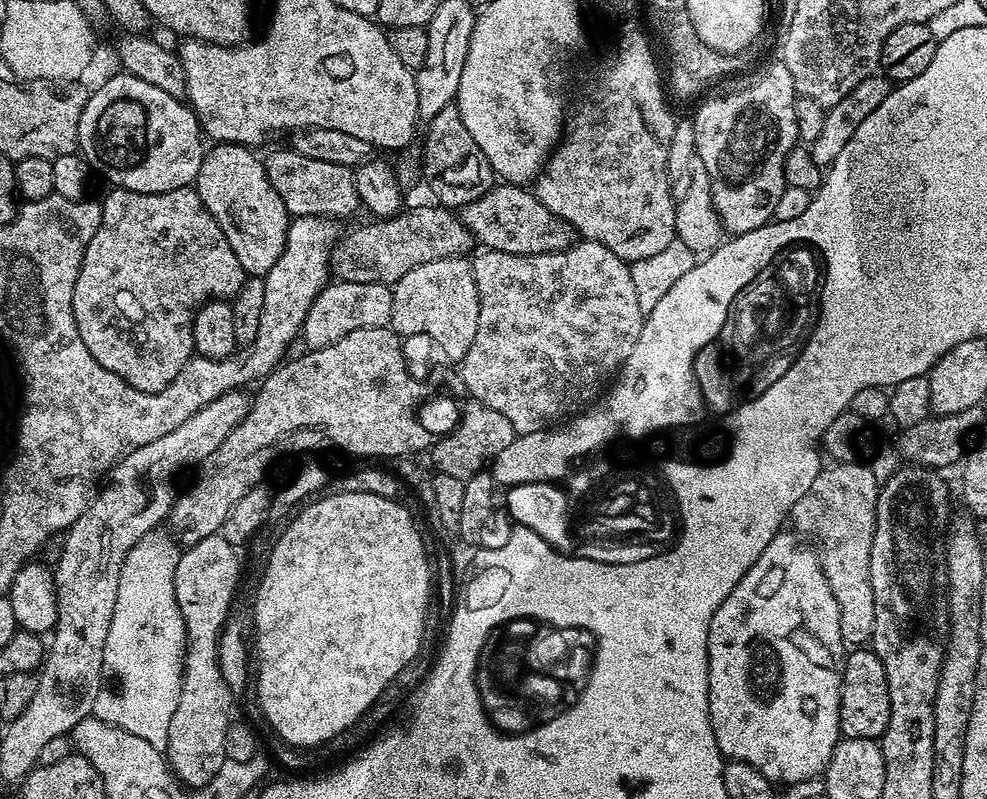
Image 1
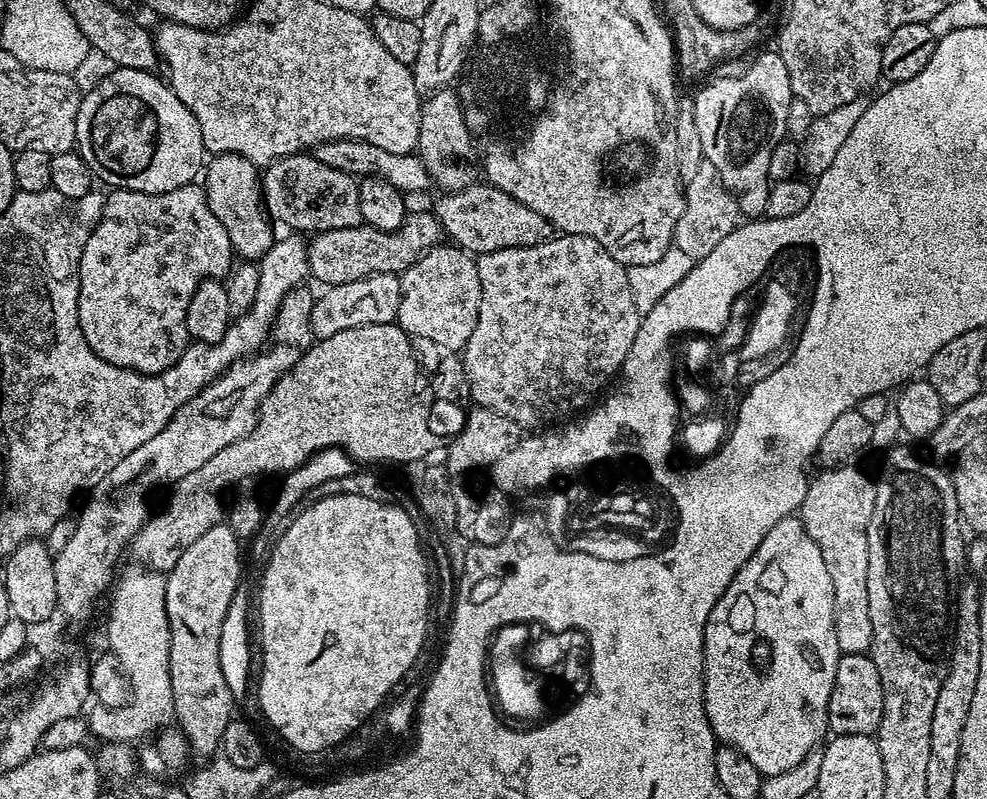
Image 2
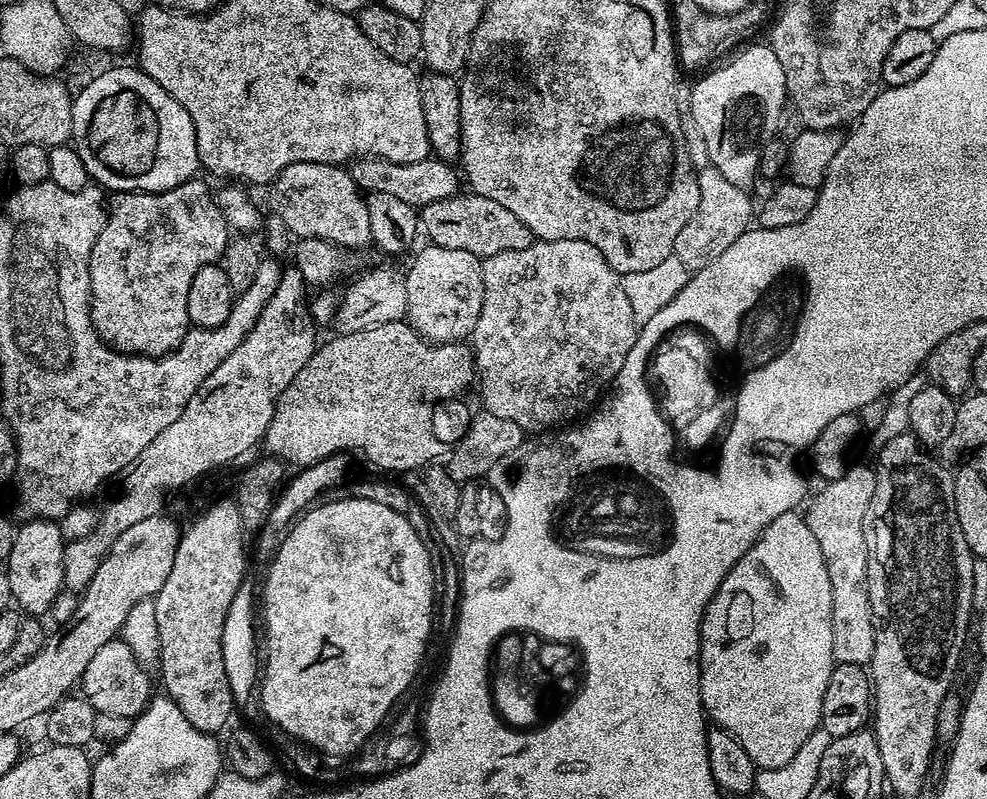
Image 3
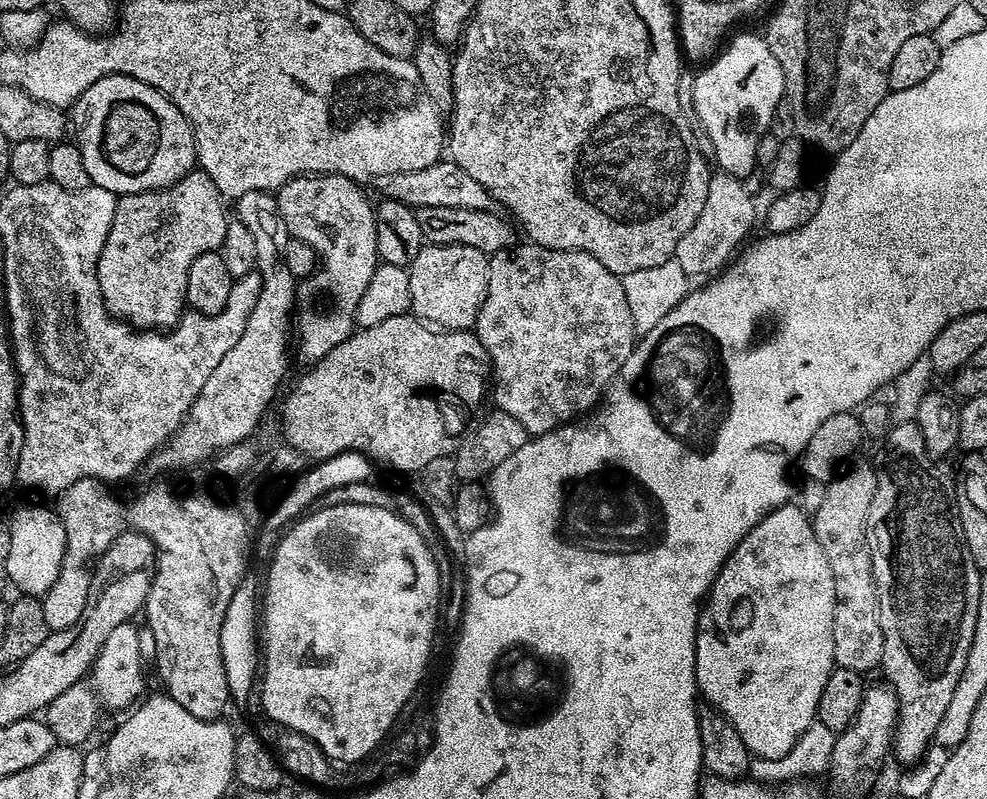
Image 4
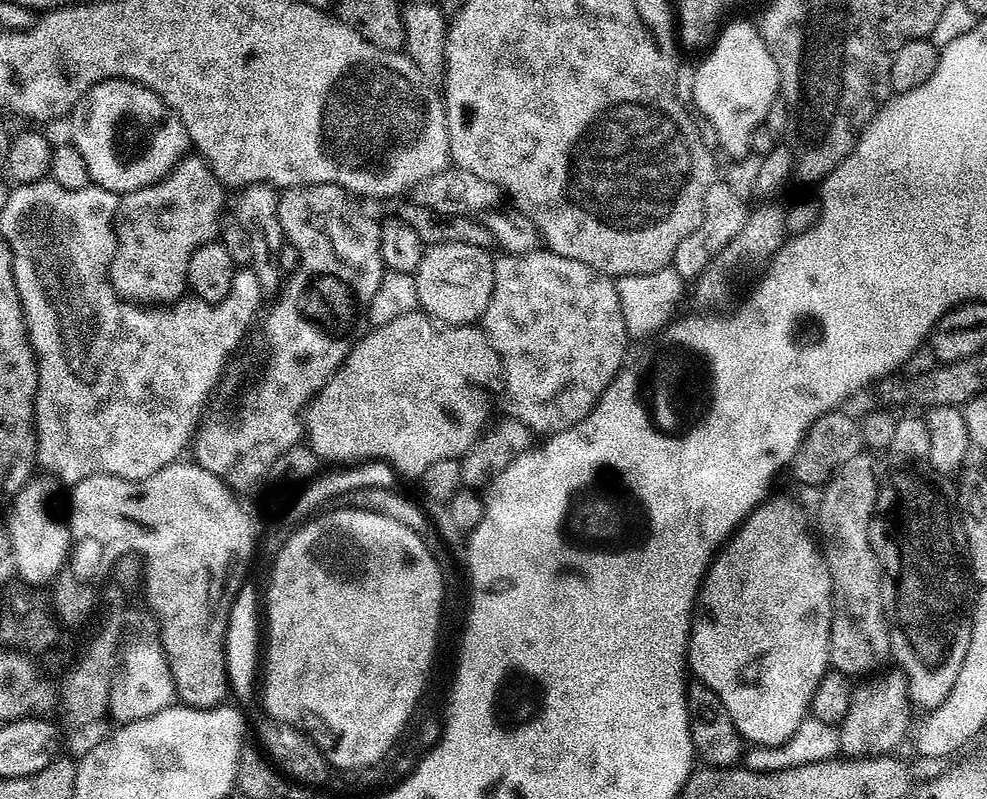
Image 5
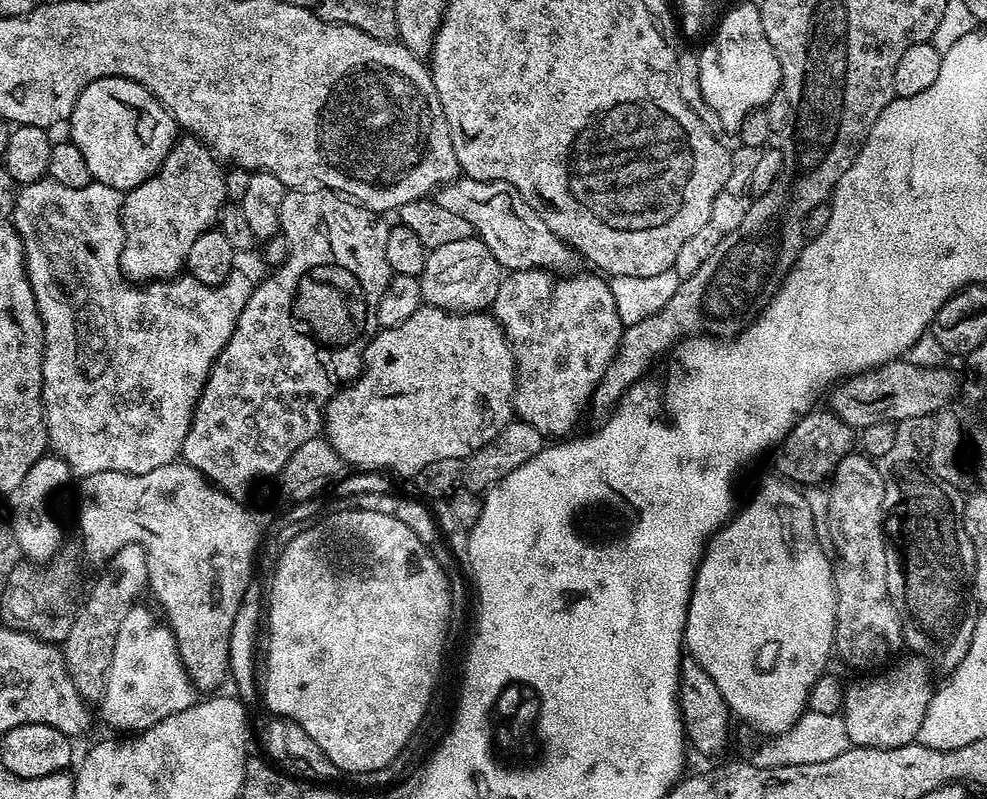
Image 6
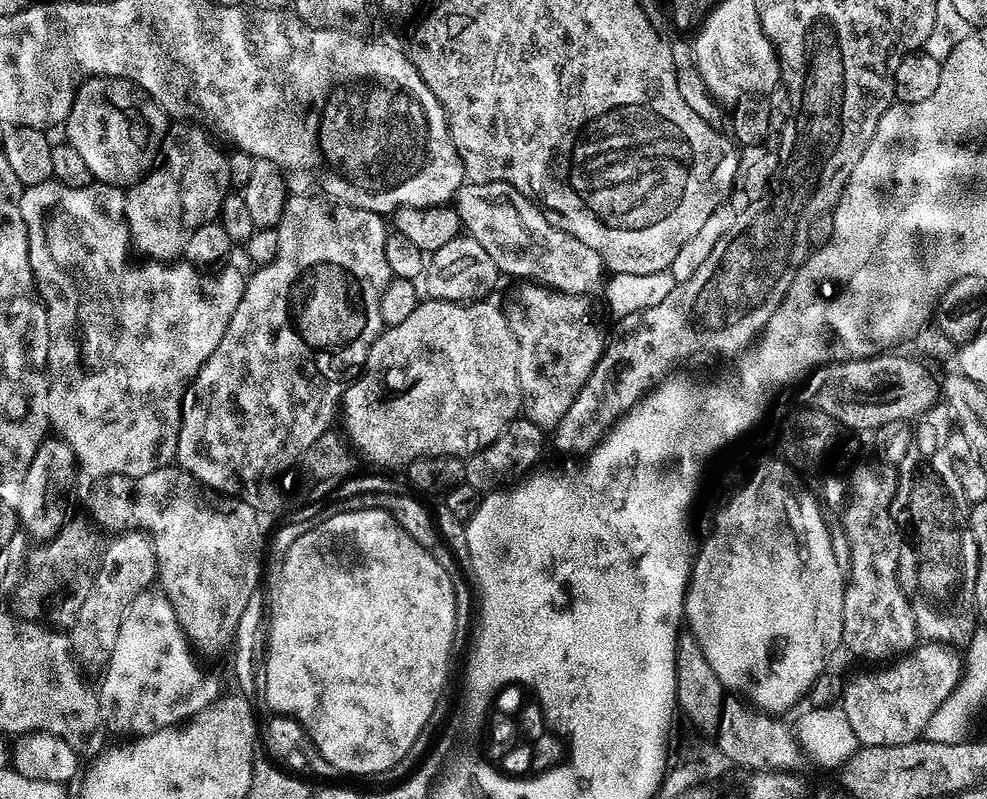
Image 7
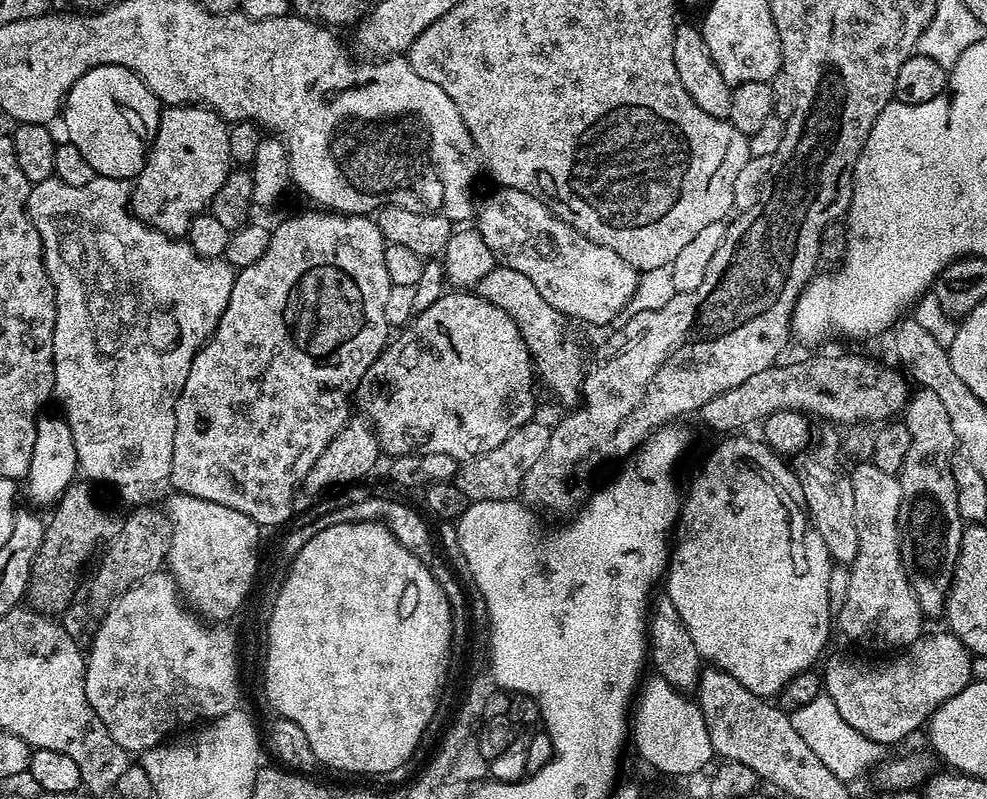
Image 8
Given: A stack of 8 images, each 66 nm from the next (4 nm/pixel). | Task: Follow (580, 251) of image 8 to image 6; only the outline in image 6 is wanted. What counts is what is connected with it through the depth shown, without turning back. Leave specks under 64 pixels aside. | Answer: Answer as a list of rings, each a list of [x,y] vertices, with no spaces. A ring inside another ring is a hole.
[[[466,175],[440,185],[434,196],[442,210],[451,210],[470,222],[473,233],[488,247],[490,254],[499,262],[501,269],[521,272],[527,268],[556,270],[570,257],[570,249],[560,240],[546,222],[510,186],[501,180],[475,180]]]

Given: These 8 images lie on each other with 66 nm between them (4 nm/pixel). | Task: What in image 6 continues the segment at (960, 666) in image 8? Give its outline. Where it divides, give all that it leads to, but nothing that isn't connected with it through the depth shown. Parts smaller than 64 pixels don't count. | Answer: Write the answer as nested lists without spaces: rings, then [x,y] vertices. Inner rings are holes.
[[[911,659],[901,664],[893,663],[887,670],[873,675],[876,676],[873,680],[847,685],[842,717],[849,745],[858,748],[897,748],[915,741],[923,714],[934,693],[934,685],[928,681],[930,670],[925,661]]]

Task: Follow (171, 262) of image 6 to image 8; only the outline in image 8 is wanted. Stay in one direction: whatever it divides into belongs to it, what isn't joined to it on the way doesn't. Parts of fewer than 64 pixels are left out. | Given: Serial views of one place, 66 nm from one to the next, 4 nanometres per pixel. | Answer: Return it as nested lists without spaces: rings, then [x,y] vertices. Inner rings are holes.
[[[173,104],[160,113],[158,130],[144,169],[130,188],[130,207],[141,222],[170,238],[187,233],[188,222],[211,205],[214,194],[233,171],[229,125],[210,108],[198,104]]]

